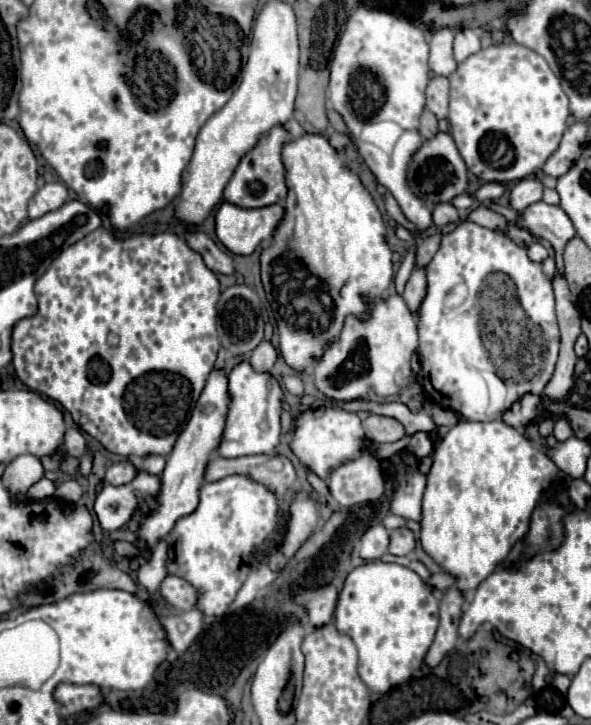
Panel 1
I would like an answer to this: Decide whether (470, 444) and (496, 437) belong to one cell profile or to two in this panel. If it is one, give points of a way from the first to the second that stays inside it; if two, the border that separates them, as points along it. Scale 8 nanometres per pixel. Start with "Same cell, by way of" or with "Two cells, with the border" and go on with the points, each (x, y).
Same cell, by way of (469, 441)

